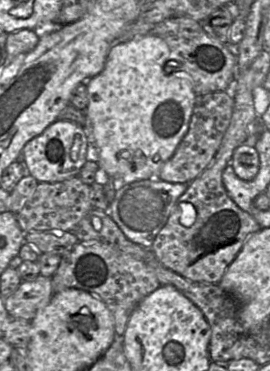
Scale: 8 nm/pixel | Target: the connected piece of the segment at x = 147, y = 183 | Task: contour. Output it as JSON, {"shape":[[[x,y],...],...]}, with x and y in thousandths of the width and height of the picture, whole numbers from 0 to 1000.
{"shape":[[[585,477],[463,496],[430,515],[404,553],[400,580],[478,650],[556,668],[578,633],[619,598],[652,542],[696,499],[611,491]]]}

